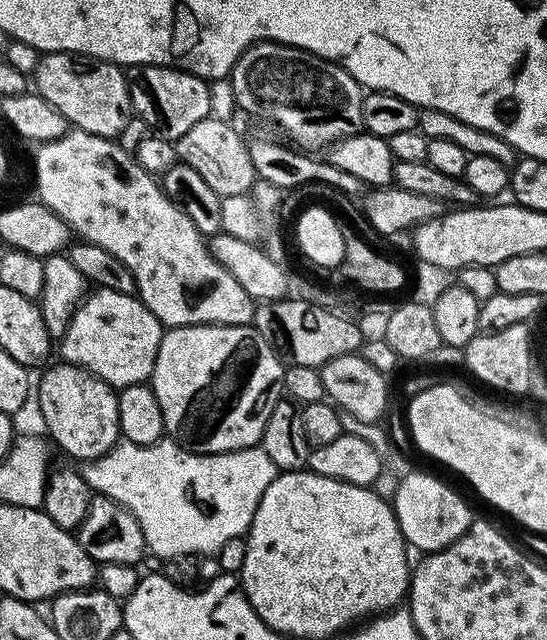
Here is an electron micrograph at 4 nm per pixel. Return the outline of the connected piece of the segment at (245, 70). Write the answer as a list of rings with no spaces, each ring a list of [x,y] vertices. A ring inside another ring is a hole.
[[[254,42],[240,53],[240,58],[233,64],[231,82],[232,98],[246,113],[281,126],[293,138],[291,141],[297,147],[327,148],[364,130],[362,104],[365,87],[361,86],[353,74],[344,69],[339,62],[328,62],[317,54],[311,54],[309,50],[300,50],[297,46],[288,46],[284,42]]]

